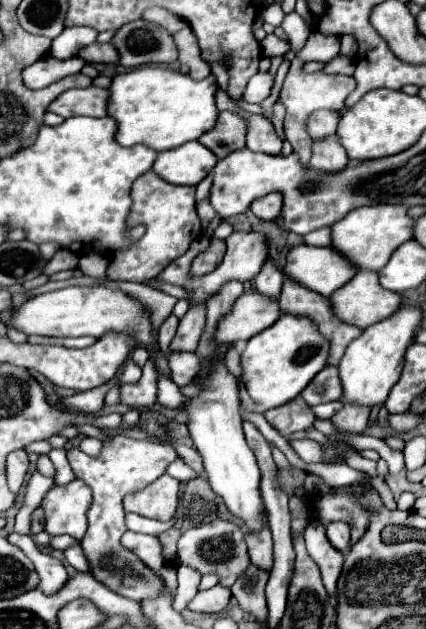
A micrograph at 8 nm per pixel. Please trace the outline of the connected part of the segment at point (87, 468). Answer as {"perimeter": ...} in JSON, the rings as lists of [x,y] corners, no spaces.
{"perimeter":[[[113,435],[111,441],[105,443],[103,453],[99,457],[93,459],[85,455],[81,449],[71,449],[67,451],[67,459],[71,463],[75,477],[85,481],[85,485],[91,487],[93,493],[93,501],[87,511],[89,529],[81,541],[85,557],[93,569],[93,577],[107,585],[111,591],[131,597],[135,601],[157,597],[161,591],[167,591],[163,579],[157,573],[151,573],[151,569],[147,569],[131,551],[123,549],[119,539],[127,531],[123,497],[127,493],[145,489],[151,481],[165,473],[167,465],[177,459],[177,451],[173,449],[173,445],[157,439],[137,441],[123,435]]]}

